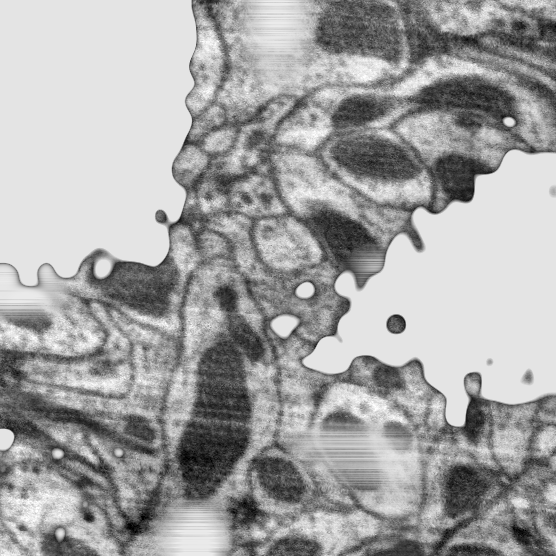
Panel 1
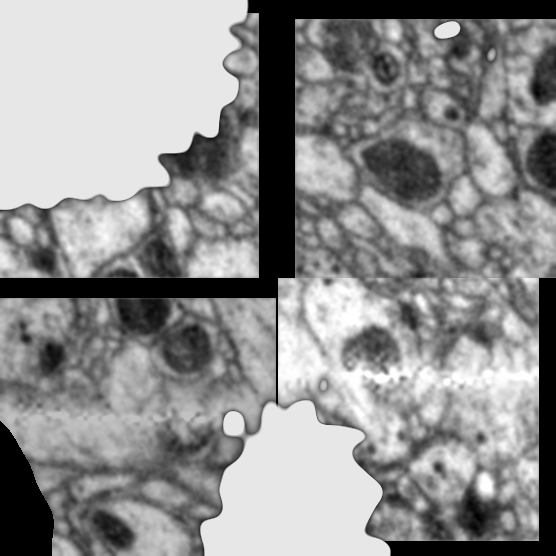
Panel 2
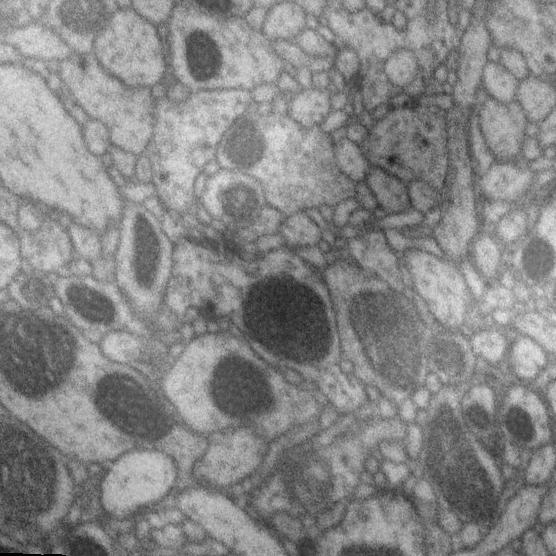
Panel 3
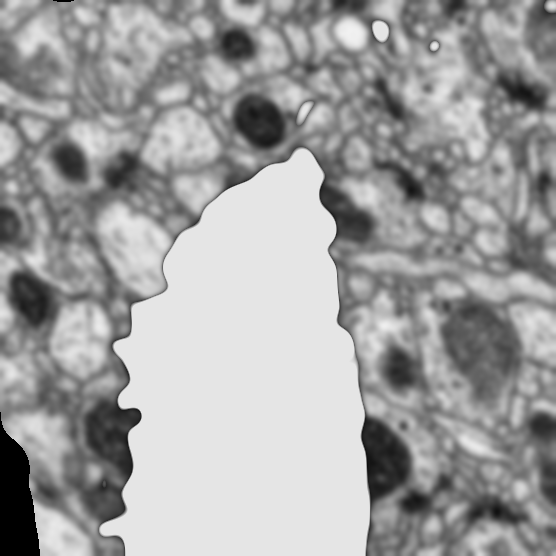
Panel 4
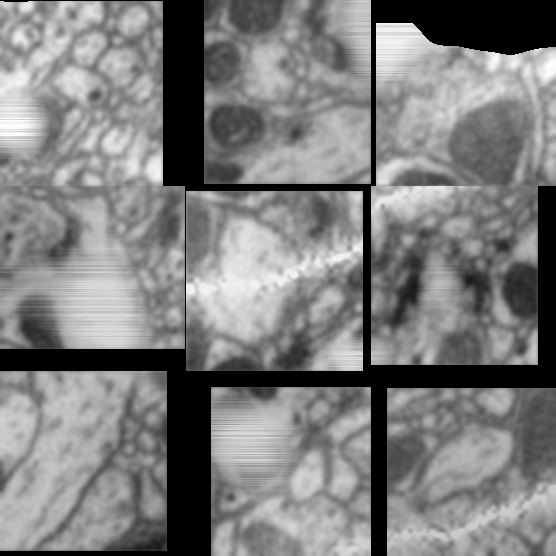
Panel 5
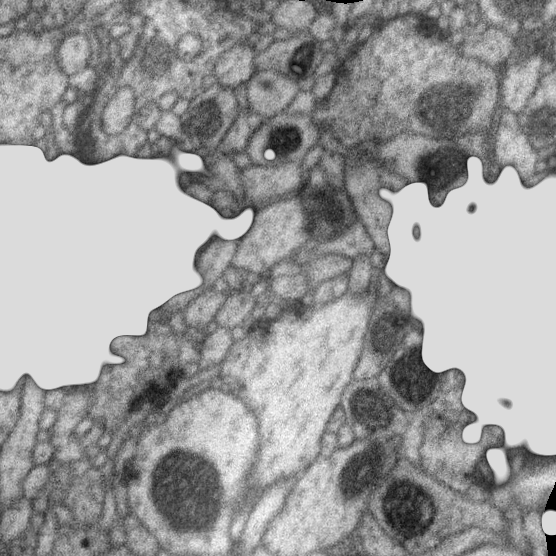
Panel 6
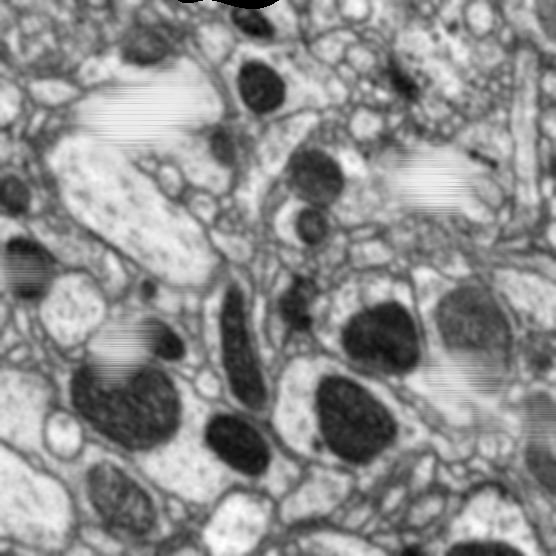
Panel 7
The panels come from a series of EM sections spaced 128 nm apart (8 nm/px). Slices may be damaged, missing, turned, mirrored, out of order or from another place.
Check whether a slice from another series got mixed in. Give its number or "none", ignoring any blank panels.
1

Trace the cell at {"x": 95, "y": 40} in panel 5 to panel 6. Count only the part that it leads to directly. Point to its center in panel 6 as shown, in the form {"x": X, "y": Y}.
{"x": 234, "y": 67}

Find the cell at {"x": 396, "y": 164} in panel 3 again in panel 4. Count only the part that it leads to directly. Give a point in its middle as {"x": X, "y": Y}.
{"x": 494, "y": 181}

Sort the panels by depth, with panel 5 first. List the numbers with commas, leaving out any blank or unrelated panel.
5, 2, 6, 4, 7, 3

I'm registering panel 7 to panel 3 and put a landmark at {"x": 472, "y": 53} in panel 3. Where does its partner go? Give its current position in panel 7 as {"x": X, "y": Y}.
{"x": 523, "y": 50}

